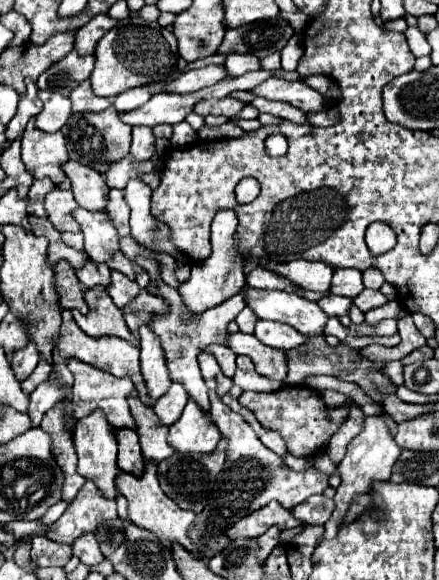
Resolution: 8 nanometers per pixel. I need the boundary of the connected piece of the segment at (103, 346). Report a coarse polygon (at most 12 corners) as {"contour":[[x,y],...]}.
{"contour":[[62,311],[58,349],[116,377],[128,375],[152,407],[140,349],[124,339],[88,337]]}

